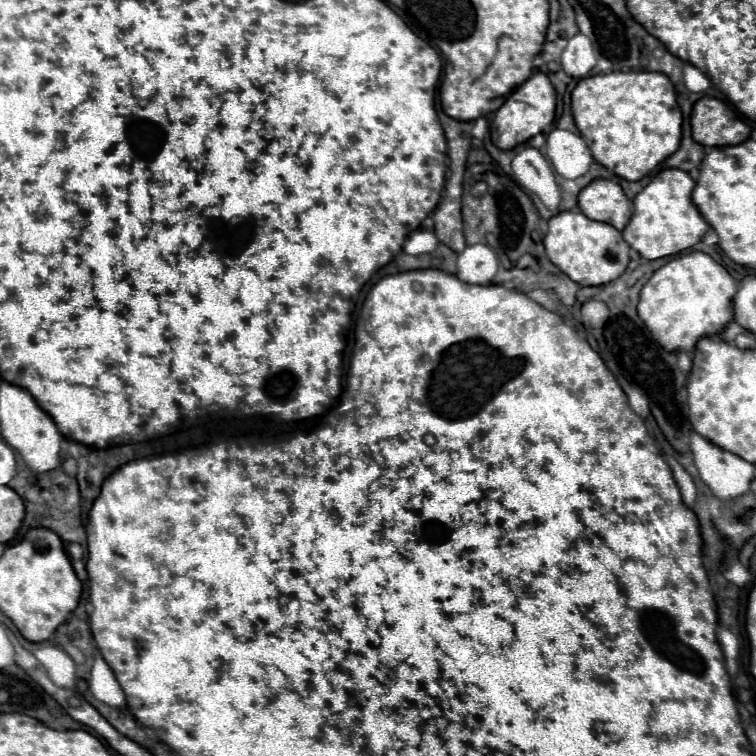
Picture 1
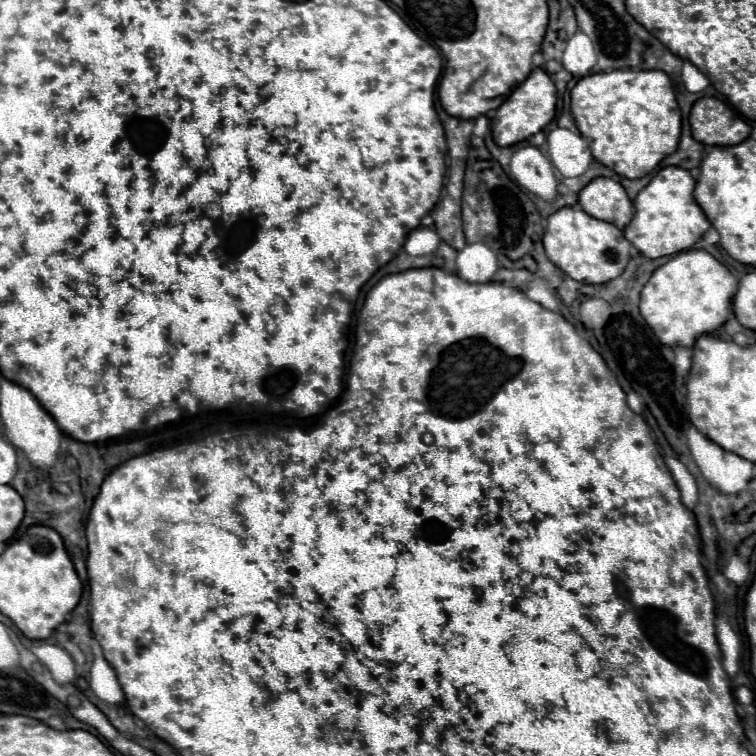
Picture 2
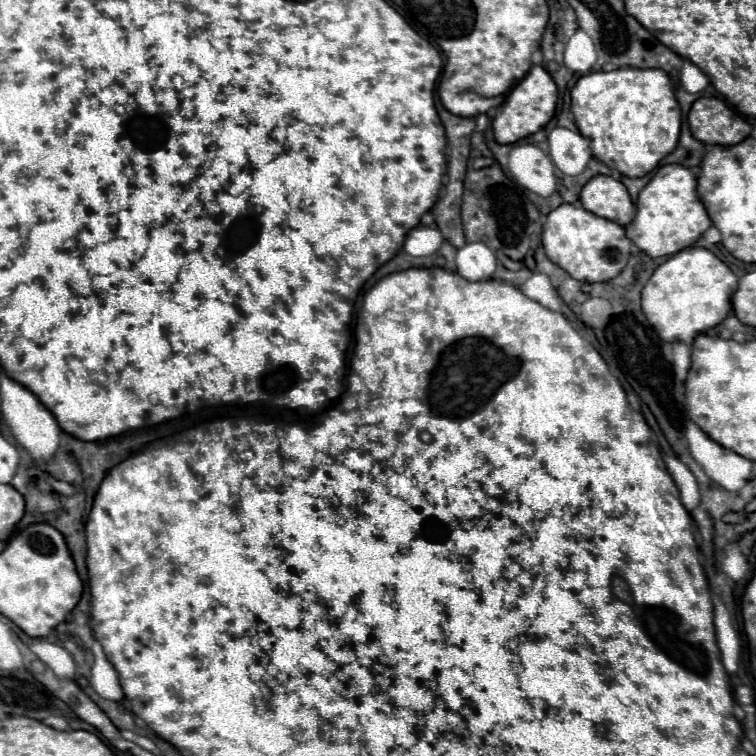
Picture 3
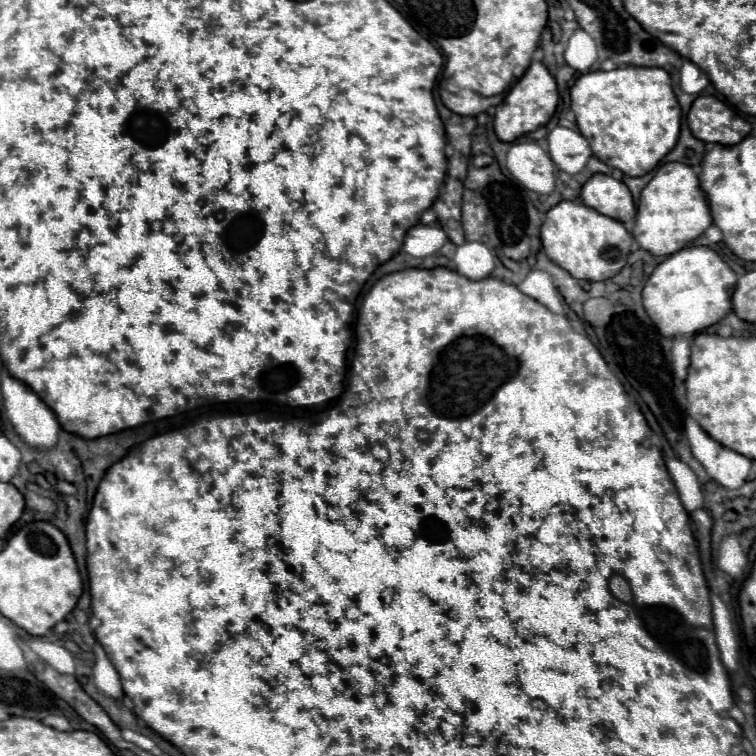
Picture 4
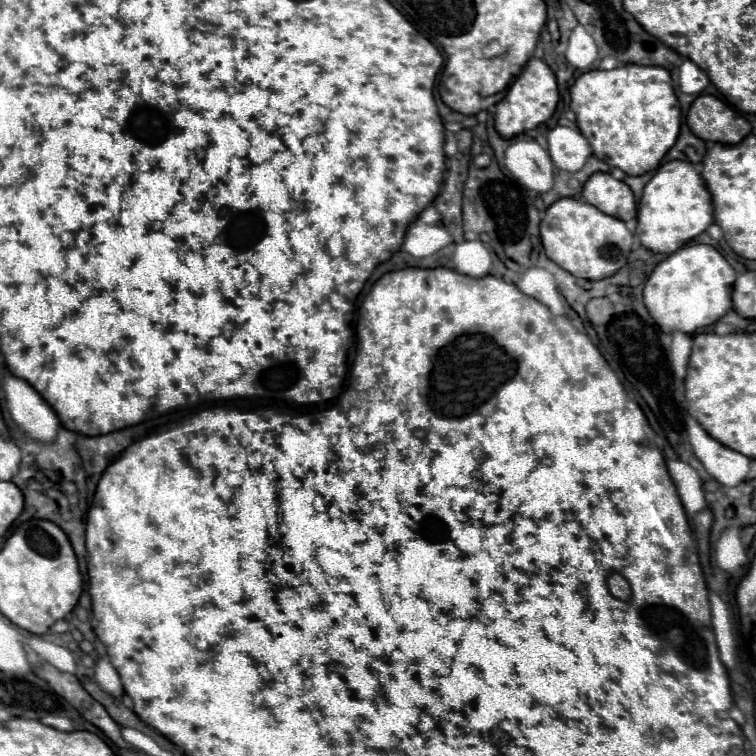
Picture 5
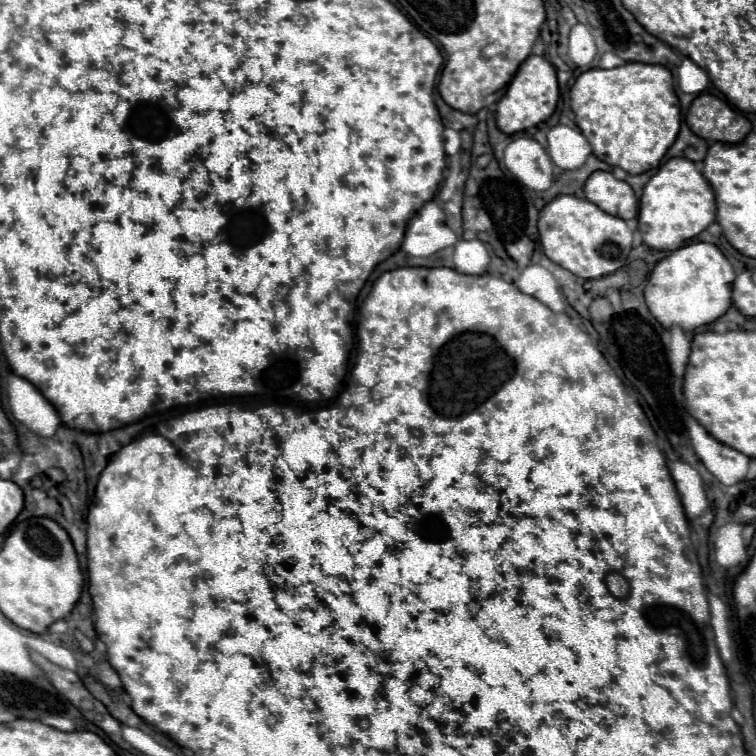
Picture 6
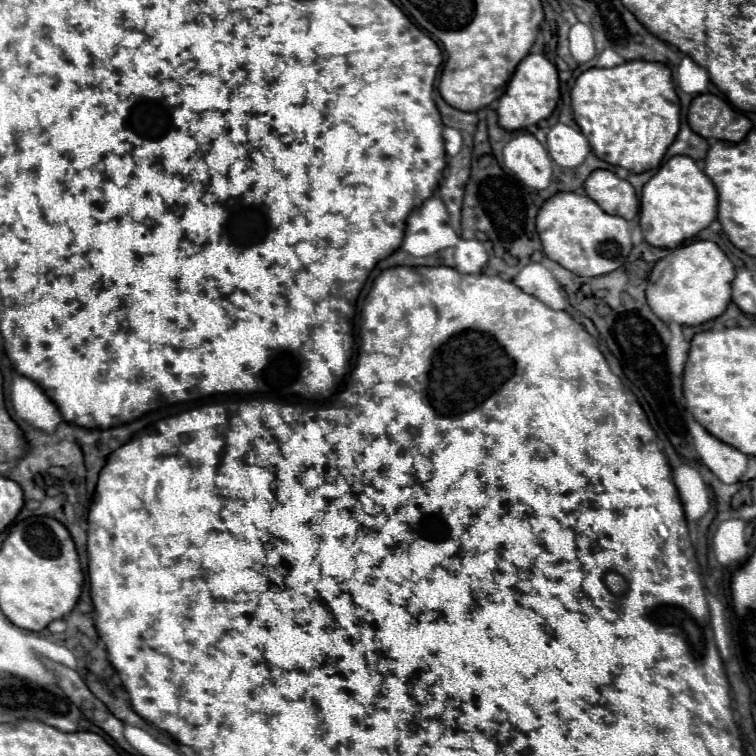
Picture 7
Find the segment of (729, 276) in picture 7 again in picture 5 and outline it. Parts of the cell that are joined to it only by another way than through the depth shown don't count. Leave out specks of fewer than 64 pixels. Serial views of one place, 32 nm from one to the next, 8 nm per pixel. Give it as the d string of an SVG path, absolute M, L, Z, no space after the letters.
M688 244L672 252L654 268L644 286L644 304L664 332L680 330L684 334L692 334L702 326L714 324L732 308L730 296L734 280L734 268L714 246Z

